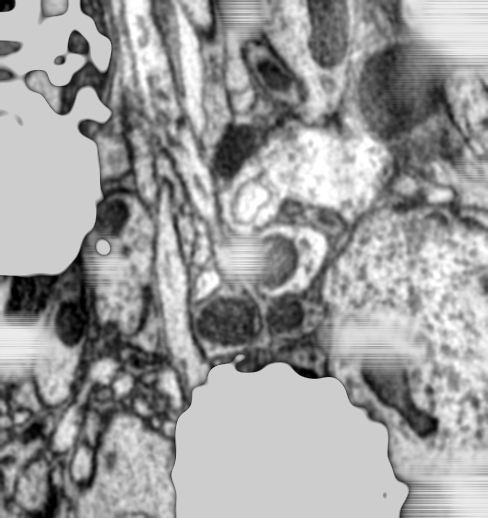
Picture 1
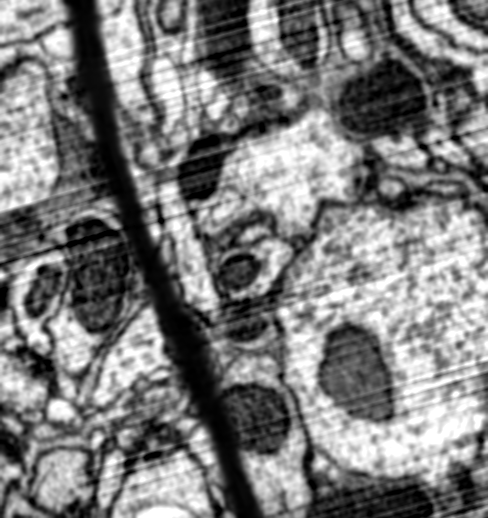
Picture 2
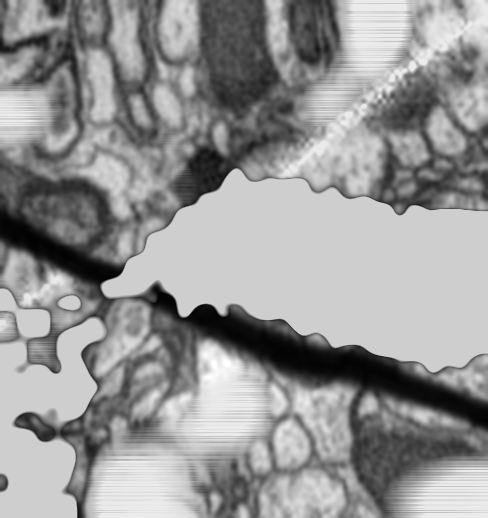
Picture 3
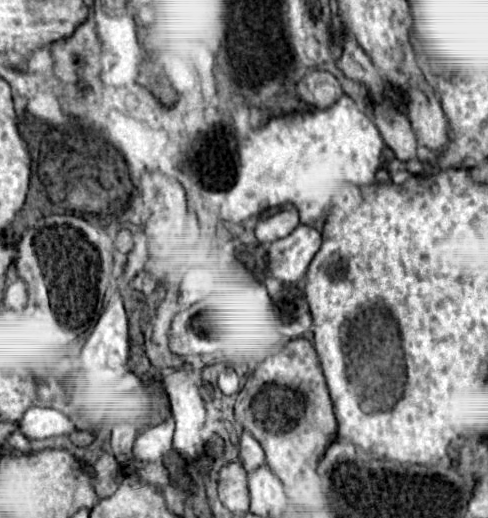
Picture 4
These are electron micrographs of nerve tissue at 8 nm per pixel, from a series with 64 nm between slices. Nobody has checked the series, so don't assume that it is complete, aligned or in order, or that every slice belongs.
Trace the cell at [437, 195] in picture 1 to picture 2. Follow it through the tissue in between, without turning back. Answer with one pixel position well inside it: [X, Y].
[444, 189]

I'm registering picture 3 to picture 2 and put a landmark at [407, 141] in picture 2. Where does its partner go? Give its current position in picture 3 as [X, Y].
[424, 142]

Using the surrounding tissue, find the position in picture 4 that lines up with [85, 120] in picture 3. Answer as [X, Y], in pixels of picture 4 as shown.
[107, 82]

